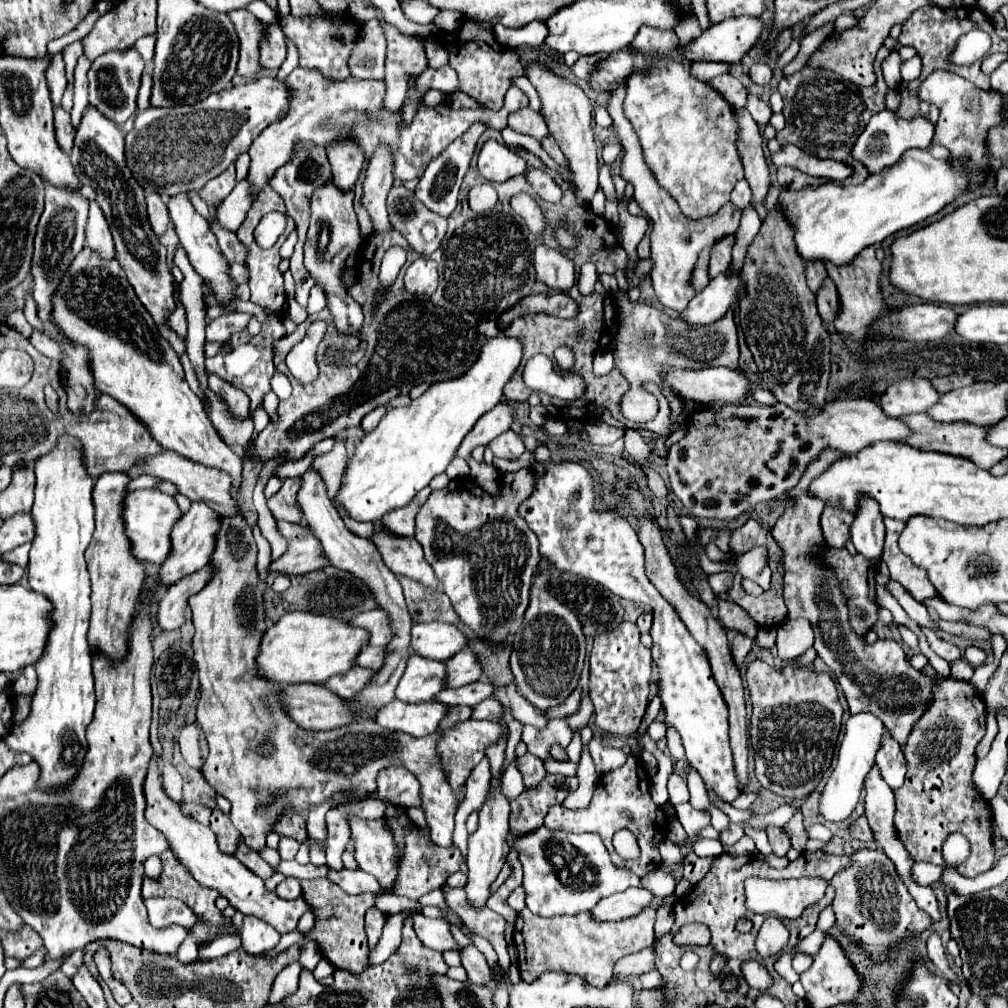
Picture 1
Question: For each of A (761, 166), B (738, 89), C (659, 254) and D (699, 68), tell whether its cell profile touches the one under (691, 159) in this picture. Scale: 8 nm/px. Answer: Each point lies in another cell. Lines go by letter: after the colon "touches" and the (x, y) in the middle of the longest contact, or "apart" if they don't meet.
A: touches (737, 141)
B: touches (722, 95)
C: touches (651, 169)
D: touches (696, 77)

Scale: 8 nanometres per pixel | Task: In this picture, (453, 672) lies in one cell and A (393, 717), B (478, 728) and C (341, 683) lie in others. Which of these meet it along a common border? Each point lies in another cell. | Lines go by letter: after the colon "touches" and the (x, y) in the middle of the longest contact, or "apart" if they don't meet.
A: apart
B: apart
C: apart

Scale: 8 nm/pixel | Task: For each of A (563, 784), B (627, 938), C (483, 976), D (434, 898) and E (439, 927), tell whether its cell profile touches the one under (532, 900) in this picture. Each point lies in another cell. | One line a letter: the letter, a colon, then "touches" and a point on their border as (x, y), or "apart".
A: touches (525, 833)
B: touches (555, 915)
C: apart
D: apart
E: apart

